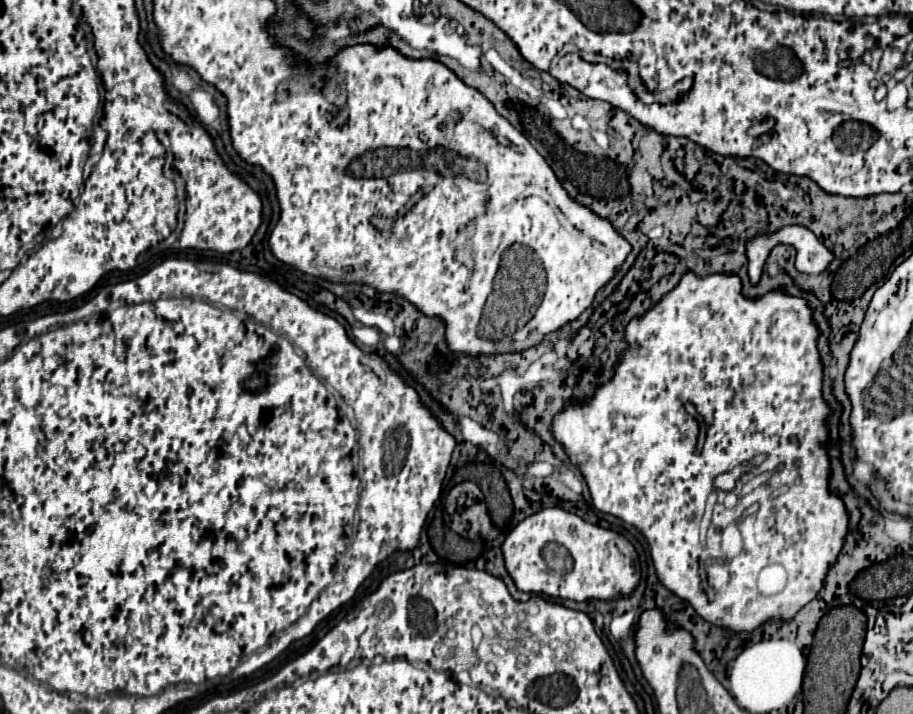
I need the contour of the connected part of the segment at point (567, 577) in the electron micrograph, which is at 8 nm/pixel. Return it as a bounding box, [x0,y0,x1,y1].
[502,507,640,603]

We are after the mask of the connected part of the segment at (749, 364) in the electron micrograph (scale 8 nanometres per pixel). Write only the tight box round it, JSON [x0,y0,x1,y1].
[552,271,848,631]

